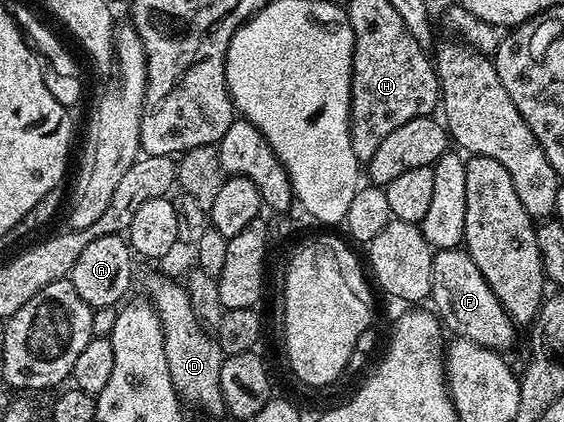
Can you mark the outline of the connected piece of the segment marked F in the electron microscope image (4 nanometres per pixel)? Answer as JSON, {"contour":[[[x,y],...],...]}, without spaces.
{"contour":[[[460,247],[442,249],[436,251],[432,259],[433,285],[430,303],[433,303],[431,306],[441,324],[449,332],[457,331],[454,333],[461,339],[469,339],[470,342],[484,346],[488,350],[506,352],[507,347],[516,339],[517,324],[505,313],[504,306],[498,301],[494,289],[490,289],[478,265],[474,265],[474,261],[468,256],[467,250]]]}

